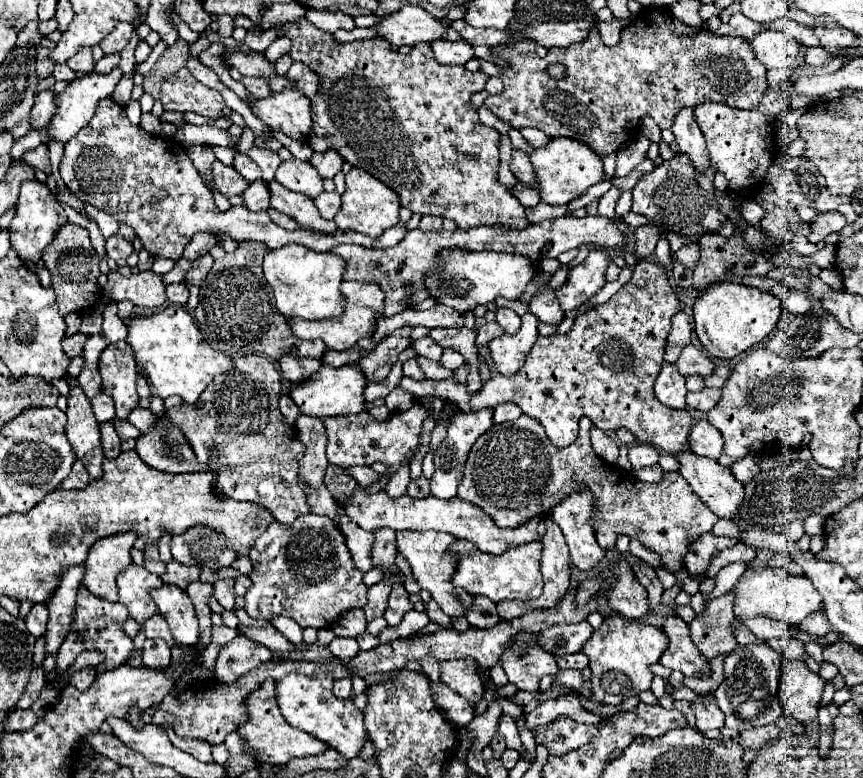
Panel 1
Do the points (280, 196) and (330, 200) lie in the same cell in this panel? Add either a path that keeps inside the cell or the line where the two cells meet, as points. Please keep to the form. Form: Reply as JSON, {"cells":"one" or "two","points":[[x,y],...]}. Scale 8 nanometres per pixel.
{"cells":"two","points":[[314,199],[315,206],[317,207],[319,214],[323,218],[325,218],[325,220],[334,220]]}

